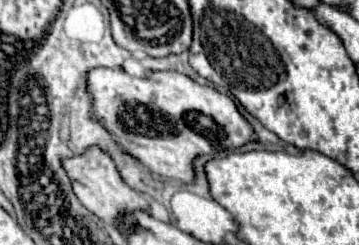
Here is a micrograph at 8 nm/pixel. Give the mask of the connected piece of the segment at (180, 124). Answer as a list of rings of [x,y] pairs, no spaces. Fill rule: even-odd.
[[[96,68],[88,74],[88,92],[94,98],[92,114],[104,124],[104,128],[112,134],[112,138],[138,162],[142,162],[150,172],[160,178],[170,178],[176,182],[190,184],[194,182],[196,170],[194,160],[204,154],[214,154],[216,148],[240,148],[246,142],[252,142],[254,128],[250,122],[238,112],[234,100],[212,86],[200,86],[192,78],[180,72],[154,72],[150,78],[134,78],[124,70],[112,68]],[[198,120],[214,120],[216,126],[198,126]]]

